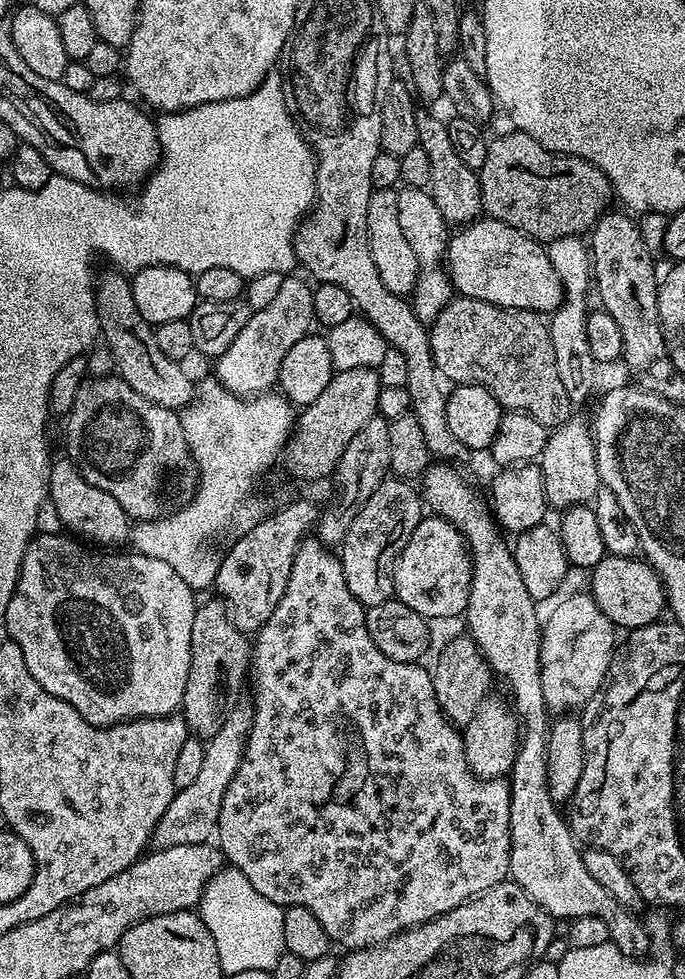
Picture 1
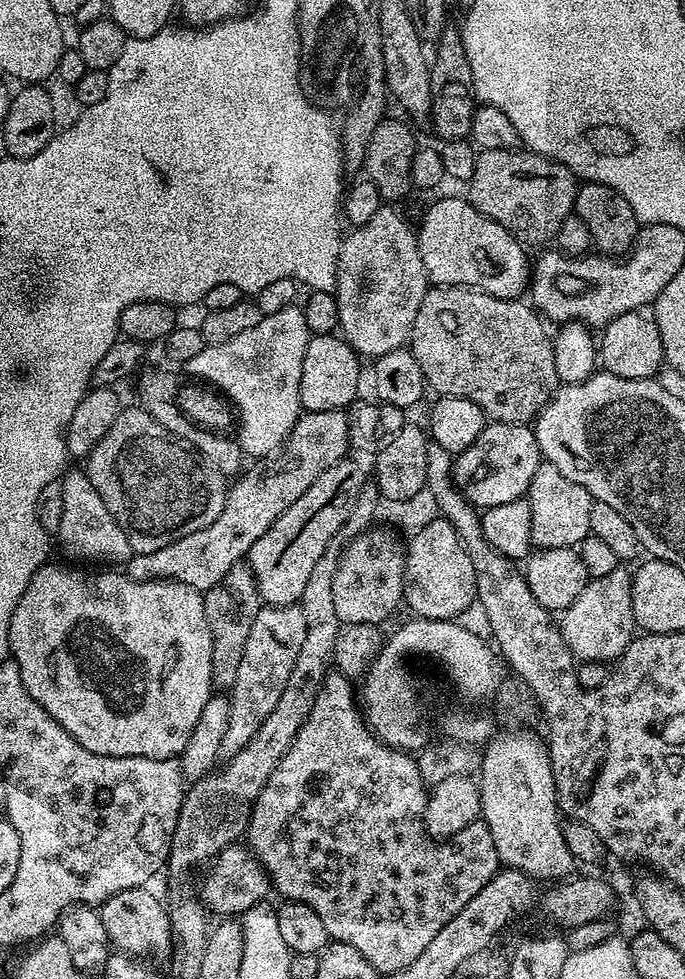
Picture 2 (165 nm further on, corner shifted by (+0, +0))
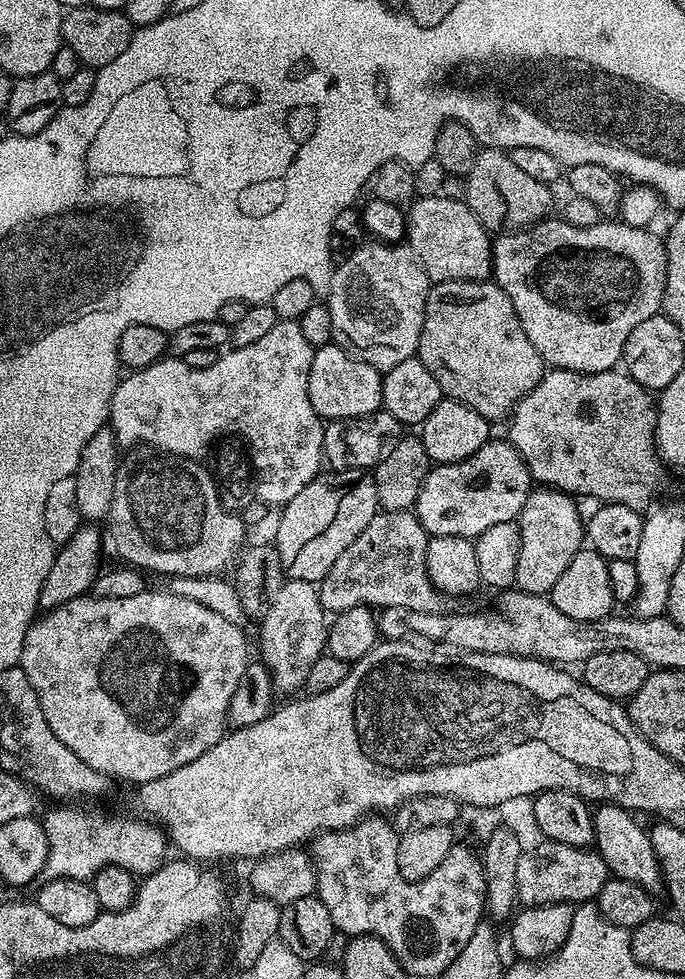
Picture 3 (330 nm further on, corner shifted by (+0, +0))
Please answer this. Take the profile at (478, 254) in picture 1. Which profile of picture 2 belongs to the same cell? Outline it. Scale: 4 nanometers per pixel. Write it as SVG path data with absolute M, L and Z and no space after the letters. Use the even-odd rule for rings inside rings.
M463 195L460 196L444 196L441 200L436 200L424 212L424 217L420 220L420 228L418 224L418 231L416 232L416 241L418 242L418 254L422 254L422 266L426 270L429 281L436 286L459 286L462 288L476 288L479 292L490 294L494 298L506 298L507 300L514 300L523 297L530 288L530 256L526 253L525 245L521 244L519 240L515 240L512 235L502 226L498 226L498 222L491 220L486 214L482 214L472 203Z

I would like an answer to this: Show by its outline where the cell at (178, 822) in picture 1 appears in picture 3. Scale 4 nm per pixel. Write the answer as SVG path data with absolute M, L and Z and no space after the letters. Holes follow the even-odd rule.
M285 579L269 602L261 623L259 659L272 673L273 689L277 693L303 689L310 666L325 655L328 642L329 621L320 601L319 587L305 580Z

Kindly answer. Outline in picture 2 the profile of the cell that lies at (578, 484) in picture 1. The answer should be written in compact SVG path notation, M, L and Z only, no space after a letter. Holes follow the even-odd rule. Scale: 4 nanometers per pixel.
M541 462L538 470L534 470L526 499L530 506L532 543L537 549L576 548L590 534L592 495L578 486L578 482L570 482L558 466Z

